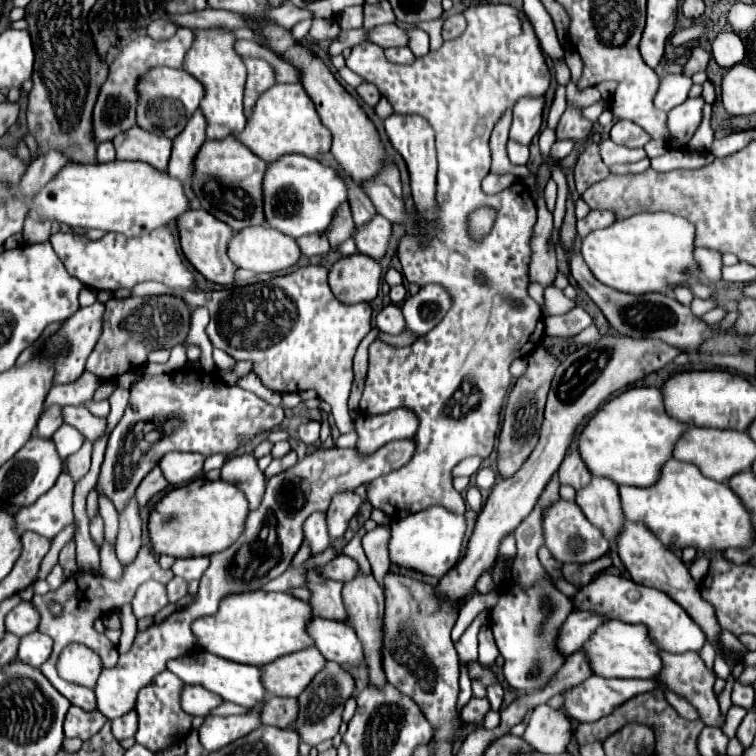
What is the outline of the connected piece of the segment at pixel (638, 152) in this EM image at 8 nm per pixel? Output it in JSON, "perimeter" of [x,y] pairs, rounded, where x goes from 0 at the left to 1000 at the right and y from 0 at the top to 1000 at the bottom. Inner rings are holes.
{"perimeter":[[[807,183],[796,184],[792,188],[794,192],[802,192],[796,196],[796,209],[802,217],[820,217],[820,214],[844,214],[854,206],[852,196],[825,196],[825,193],[817,193],[812,190]]]}

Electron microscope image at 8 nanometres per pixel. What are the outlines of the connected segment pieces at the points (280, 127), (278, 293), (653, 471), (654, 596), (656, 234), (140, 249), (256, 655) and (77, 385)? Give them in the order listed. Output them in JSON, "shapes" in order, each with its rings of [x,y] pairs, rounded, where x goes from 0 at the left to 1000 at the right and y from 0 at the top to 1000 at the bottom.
{"shapes":[[[[362,111],[339,132],[333,153],[328,156],[323,175],[312,175],[312,185],[317,185],[349,214],[362,214],[384,201],[415,209],[421,201],[431,201],[437,196],[439,177],[423,161],[421,148],[399,111]]],[[[397,352],[378,365],[365,365],[354,373],[336,378],[310,378],[280,386],[254,386],[246,384],[238,389],[251,407],[275,405],[278,429],[272,442],[283,460],[296,463],[310,471],[310,476],[333,476],[336,492],[344,503],[362,519],[399,519],[415,513],[423,526],[439,537],[439,550],[452,574],[466,571],[466,556],[460,550],[460,524],[466,511],[466,474],[476,450],[489,439],[492,407],[484,399],[476,402],[450,402],[434,378],[434,357],[429,352]]],[[[833,513],[791,540],[767,571],[765,598],[783,630],[807,632],[817,643],[862,643],[907,566],[907,561],[881,548],[873,513]]],[[[794,759],[783,772],[775,772],[762,783],[757,791],[759,807],[772,804],[786,812],[796,812],[799,817],[815,817],[828,825],[852,825],[857,831],[857,839],[862,841],[865,852],[873,852],[873,860],[902,865],[913,860],[926,860],[934,849],[931,836],[921,828],[921,823],[894,799],[889,791],[884,791],[878,783],[868,778],[857,778],[849,772],[841,772],[831,765],[812,762],[812,759]]],[[[886,280],[839,283],[804,302],[786,304],[770,317],[770,339],[783,362],[812,384],[844,392],[923,370],[926,354],[921,354],[921,344],[915,344],[915,331],[918,296]]],[[[214,299],[198,310],[183,315],[167,315],[159,310],[140,310],[132,317],[98,310],[93,304],[66,312],[66,323],[87,357],[122,384],[153,384],[175,381],[193,370],[214,373],[225,381],[251,381],[257,376],[254,360],[243,352],[228,307]]],[[[317,783],[312,788],[296,788],[286,812],[257,820],[254,836],[259,841],[259,854],[267,862],[278,862],[307,876],[347,881],[376,865],[413,854],[413,844],[405,839],[410,817],[410,799],[378,783]]],[[[111,489],[108,497],[103,503],[98,503],[98,505],[69,511],[69,516],[63,519],[58,540],[63,540],[66,534],[79,534],[79,537],[87,537],[87,534],[111,534],[111,532],[116,532],[122,526],[122,521],[138,505],[140,503],[127,500],[127,497],[122,497],[119,492]]]]}

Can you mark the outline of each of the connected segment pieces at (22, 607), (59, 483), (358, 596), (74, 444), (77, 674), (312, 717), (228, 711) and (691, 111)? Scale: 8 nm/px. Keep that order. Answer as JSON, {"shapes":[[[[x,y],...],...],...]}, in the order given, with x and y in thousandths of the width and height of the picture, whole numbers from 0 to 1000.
{"shapes":[[[[26,796],[11,815],[8,815],[8,833],[21,839],[24,844],[45,836],[53,823],[53,810],[42,804],[42,796]]],[[[85,624],[79,627],[69,648],[53,656],[48,667],[29,672],[21,680],[24,704],[29,706],[34,701],[45,701],[53,709],[61,709],[69,714],[98,688],[95,653],[98,653],[98,635],[90,624]]],[[[474,757],[474,762],[466,770],[455,772],[452,794],[460,810],[460,825],[476,841],[476,849],[481,852],[481,868],[487,868],[487,905],[497,905],[497,910],[503,910],[503,905],[511,905],[508,884],[503,884],[503,857],[508,857],[508,823],[505,823],[508,820],[508,786],[492,759],[479,762],[479,757]]],[[[82,561],[82,563],[74,569],[74,574],[69,577],[69,582],[71,582],[71,587],[74,587],[77,601],[79,601],[82,608],[87,608],[93,601],[103,598],[106,590],[111,587],[111,577],[108,577],[101,566],[95,566],[95,563],[90,563],[90,561]]],[[[90,852],[90,857],[85,857],[85,862],[79,862],[74,884],[77,884],[79,897],[124,913],[127,899],[138,881],[135,881],[132,868],[127,868],[127,862],[122,862],[116,854]]],[[[431,876],[431,881],[413,897],[413,905],[407,905],[407,910],[394,921],[397,944],[394,944],[394,952],[392,952],[389,963],[397,971],[399,981],[405,981],[410,987],[418,987],[418,984],[423,984],[434,976],[442,976],[447,971],[455,931],[466,921],[468,910],[471,907],[468,907],[468,897],[466,897],[463,889],[450,884],[450,878]]],[[[296,929],[291,937],[286,937],[280,944],[283,947],[307,947],[307,944],[325,944],[328,939],[325,937],[317,937],[317,934],[312,934],[312,931],[307,931],[307,929]]],[[[929,127],[910,130],[903,138],[884,148],[884,175],[889,175],[889,185],[894,185],[892,196],[907,196],[918,175],[923,172],[930,155],[933,134]]]]}

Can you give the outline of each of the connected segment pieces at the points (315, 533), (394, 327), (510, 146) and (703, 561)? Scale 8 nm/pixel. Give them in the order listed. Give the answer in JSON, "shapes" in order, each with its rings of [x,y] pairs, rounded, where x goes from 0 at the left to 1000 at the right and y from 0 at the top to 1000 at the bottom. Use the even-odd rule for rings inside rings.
{"shapes":[[[[415,677],[402,690],[402,709],[407,712],[407,717],[413,722],[413,733],[421,733],[421,730],[431,728],[434,720],[437,720],[434,696],[431,696],[429,683],[431,683],[431,677]]],[[[516,402],[505,407],[497,418],[497,431],[511,442],[532,442],[534,439],[534,418],[526,402]]],[[[672,185],[669,201],[672,201],[675,214],[680,214],[680,217],[696,217],[698,214],[698,193],[683,190],[683,185]]],[[[923,735],[923,738],[915,743],[915,749],[913,749],[913,759],[915,759],[915,765],[918,765],[921,770],[926,770],[926,767],[934,762],[937,749],[939,749],[939,741],[937,741],[934,735]]]]}

